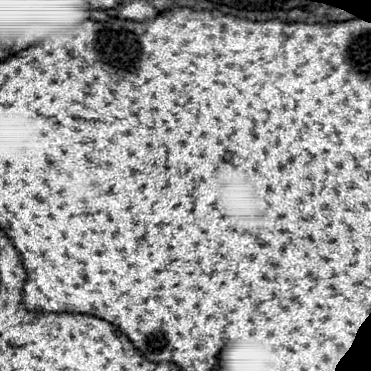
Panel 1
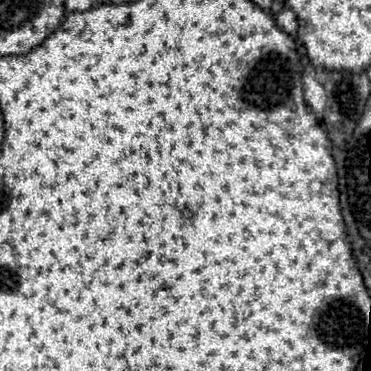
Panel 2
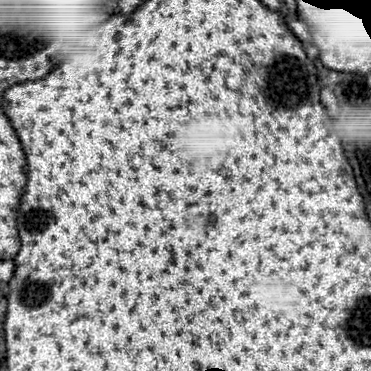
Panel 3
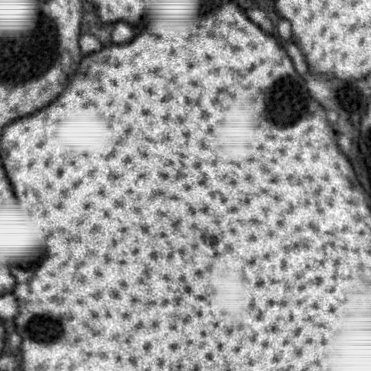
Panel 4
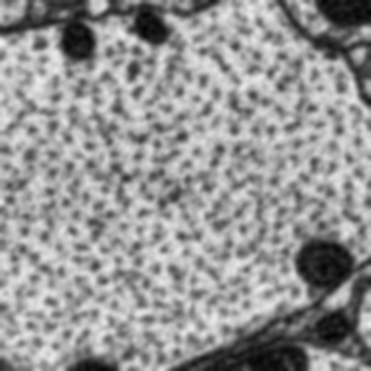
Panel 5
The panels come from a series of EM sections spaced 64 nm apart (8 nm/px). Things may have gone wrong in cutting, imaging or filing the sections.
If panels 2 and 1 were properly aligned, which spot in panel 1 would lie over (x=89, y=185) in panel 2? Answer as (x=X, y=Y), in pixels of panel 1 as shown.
(x=171, y=253)

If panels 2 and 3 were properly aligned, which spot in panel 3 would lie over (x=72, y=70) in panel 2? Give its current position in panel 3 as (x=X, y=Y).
(x=85, y=87)

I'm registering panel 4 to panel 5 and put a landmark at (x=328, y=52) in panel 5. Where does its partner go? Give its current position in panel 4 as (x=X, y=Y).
(x=83, y=73)

